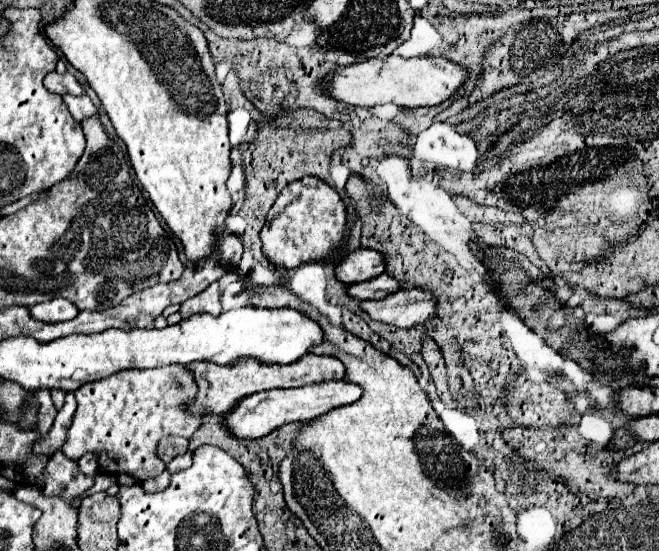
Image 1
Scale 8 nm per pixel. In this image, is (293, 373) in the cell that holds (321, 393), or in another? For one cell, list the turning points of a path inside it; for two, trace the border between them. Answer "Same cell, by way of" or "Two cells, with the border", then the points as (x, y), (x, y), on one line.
Two cells, with the border (226, 415), (236, 408), (244, 398), (264, 390), (299, 388), (308, 384), (321, 383), (322, 380), (334, 381), (345, 379)

